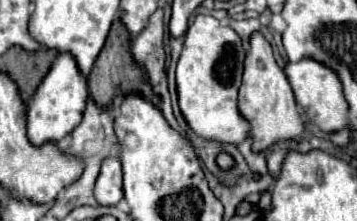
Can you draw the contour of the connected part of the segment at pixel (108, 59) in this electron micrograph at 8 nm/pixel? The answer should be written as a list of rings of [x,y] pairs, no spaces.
[[[115,19],[113,21],[113,27],[109,31],[109,37],[105,41],[105,47],[99,53],[99,57],[95,61],[95,67],[93,67],[93,71],[89,73],[89,79],[87,79],[91,97],[101,107],[105,107],[119,93],[123,93],[123,95],[141,93],[147,99],[151,97],[151,83],[147,83],[147,75],[143,75],[143,71],[139,71],[139,67],[135,67],[135,59],[131,59],[129,47],[131,47],[129,31],[127,31],[127,27],[123,27],[123,21],[121,19]]]

